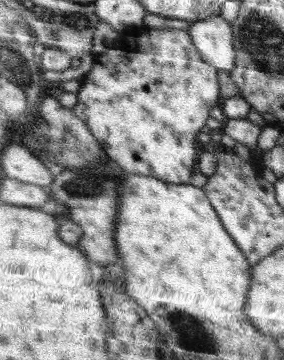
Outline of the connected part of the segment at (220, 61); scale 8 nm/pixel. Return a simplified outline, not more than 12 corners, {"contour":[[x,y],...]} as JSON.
{"contour":[[222,16],[192,23],[206,62],[239,65],[236,33]]}

